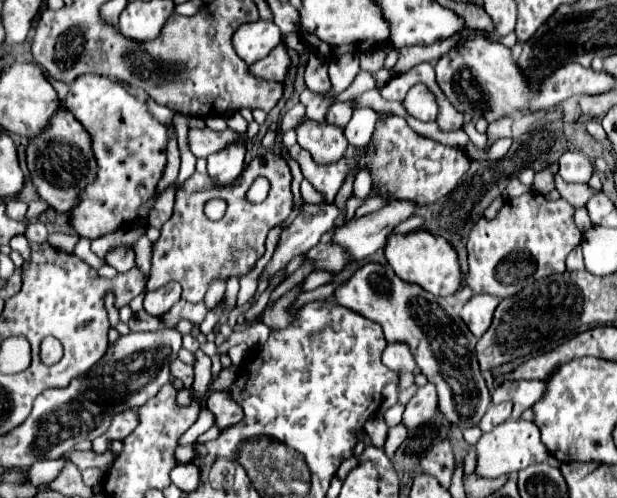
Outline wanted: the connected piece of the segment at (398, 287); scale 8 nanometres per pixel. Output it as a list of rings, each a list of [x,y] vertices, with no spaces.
[[[367,264],[359,268],[349,278],[349,282],[335,292],[335,298],[341,306],[347,306],[349,310],[363,314],[365,318],[379,322],[387,342],[407,342],[421,374],[425,374],[429,382],[435,382],[439,412],[451,424],[461,428],[471,428],[479,424],[491,404],[491,394],[487,392],[475,358],[477,338],[469,332],[469,328],[453,310],[447,298],[433,296],[417,284],[395,278],[395,272],[387,264]]]

